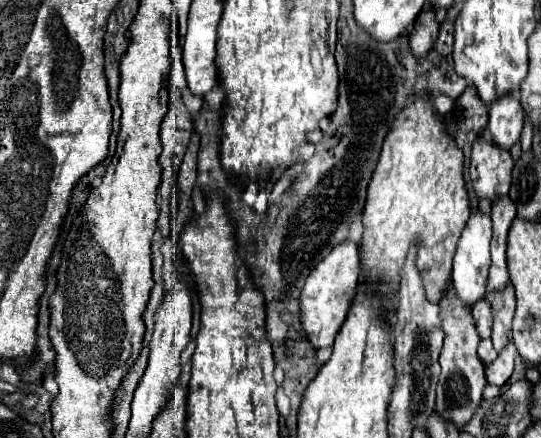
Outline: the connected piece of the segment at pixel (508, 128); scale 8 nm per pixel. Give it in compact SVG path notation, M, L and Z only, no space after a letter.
M515 94L501 96L501 100L495 100L489 106L489 124L487 124L493 142L509 150L521 136L523 116L525 116L523 106Z

